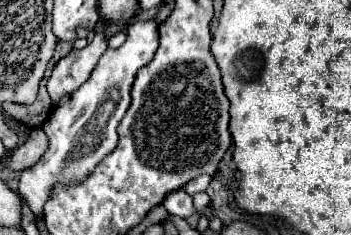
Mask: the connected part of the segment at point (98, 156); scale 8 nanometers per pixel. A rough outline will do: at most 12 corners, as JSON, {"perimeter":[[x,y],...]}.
{"perimeter":[[133,23],[43,123],[49,147],[21,171],[37,219],[57,183],[81,183],[117,147],[157,23]]}

